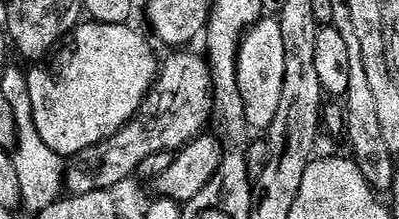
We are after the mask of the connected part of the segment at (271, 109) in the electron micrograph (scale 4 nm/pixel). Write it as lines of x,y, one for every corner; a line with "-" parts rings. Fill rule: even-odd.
265,16
244,35
238,60
238,88
242,88
242,104
246,104
246,118
253,131
266,132
274,124
284,84
286,44
282,44
282,28
275,17

